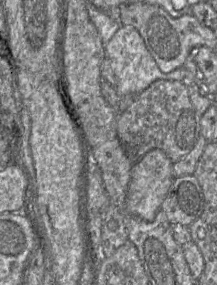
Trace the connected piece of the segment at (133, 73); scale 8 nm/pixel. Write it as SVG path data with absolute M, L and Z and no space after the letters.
M121 25L111 40L105 44L105 52L106 56L111 60L112 68L117 78L116 91L120 97L138 95L157 80L176 80L183 82L186 75L187 69L184 67L177 68L168 73L162 72L147 49L142 36L132 26Z

